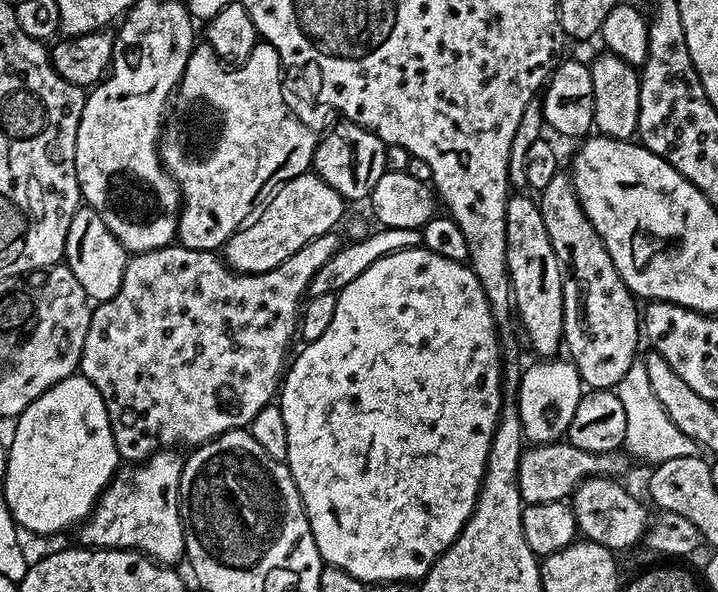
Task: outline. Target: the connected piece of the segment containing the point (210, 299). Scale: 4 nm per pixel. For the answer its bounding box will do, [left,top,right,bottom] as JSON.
[78,230,342,462]

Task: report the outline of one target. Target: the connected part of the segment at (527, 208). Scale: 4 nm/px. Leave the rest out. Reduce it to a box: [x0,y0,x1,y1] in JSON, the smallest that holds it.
[504,194,564,358]

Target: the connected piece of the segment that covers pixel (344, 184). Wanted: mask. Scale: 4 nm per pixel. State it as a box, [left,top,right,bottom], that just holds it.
[312,122,386,202]

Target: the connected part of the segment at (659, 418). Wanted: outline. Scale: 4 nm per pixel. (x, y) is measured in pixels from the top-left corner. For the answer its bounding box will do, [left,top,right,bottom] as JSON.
[614,362,698,466]

